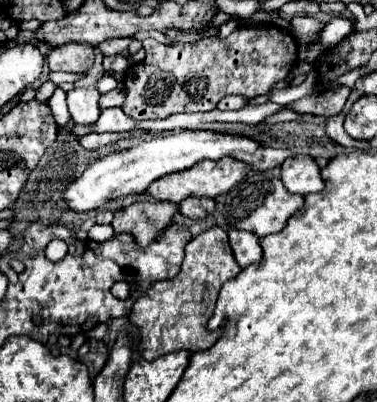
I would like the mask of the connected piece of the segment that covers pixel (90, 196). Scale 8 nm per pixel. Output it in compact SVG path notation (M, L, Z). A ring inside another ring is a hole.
M177 131L177 133L157 135L153 139L139 143L137 147L131 147L125 151L113 151L113 153L97 159L93 165L89 165L79 177L75 177L67 185L67 189L63 191L63 201L67 203L67 209L71 209L71 211L101 209L107 201L127 197L133 193L143 193L143 189L147 189L147 185L151 185L159 177L189 169L203 159L217 161L235 151L251 153L259 147L261 145L253 139L227 135L227 133L215 133L215 131Z

